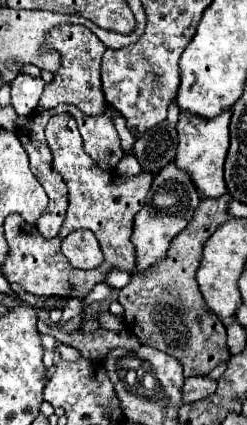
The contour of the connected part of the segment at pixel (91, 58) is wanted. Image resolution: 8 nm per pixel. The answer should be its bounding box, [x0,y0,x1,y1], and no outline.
[38,24,106,116]

